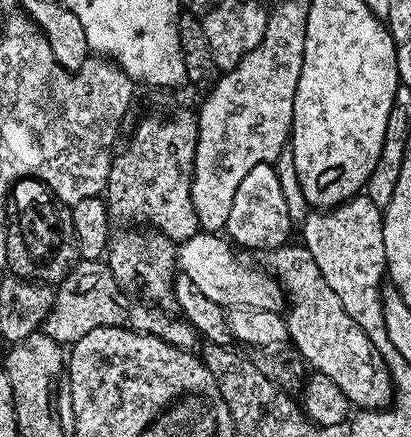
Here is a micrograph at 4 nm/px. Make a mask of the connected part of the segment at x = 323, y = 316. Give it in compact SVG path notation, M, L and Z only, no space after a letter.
M290 242L268 253L267 268L279 281L286 293L293 295L293 305L284 317L289 328L292 347L302 357L313 372L322 372L347 394L350 405L361 410L380 410L393 403L395 395L393 381L389 378L389 368L385 359L378 354L369 336L343 310L339 294L327 286L315 258L304 246Z

